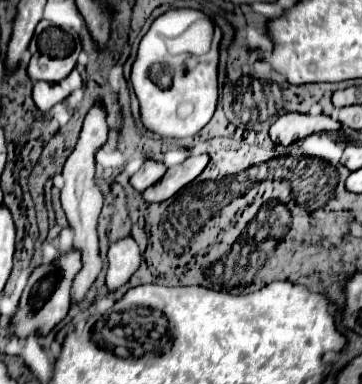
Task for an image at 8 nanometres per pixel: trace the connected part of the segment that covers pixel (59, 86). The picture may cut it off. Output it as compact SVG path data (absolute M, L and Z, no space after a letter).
M77 69L71 71L69 77L65 77L59 83L47 83L47 81L39 81L33 85L33 101L37 105L39 111L49 111L51 107L55 107L57 103L65 101L75 89L79 89L83 85L81 75Z

